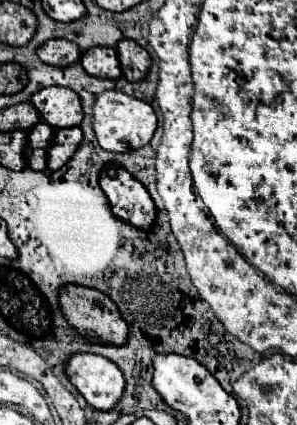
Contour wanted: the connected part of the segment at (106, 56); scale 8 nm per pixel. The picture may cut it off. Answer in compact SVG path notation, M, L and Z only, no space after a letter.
M89 48L81 56L81 64L91 76L111 80L121 78L121 64L117 60L115 48Z

